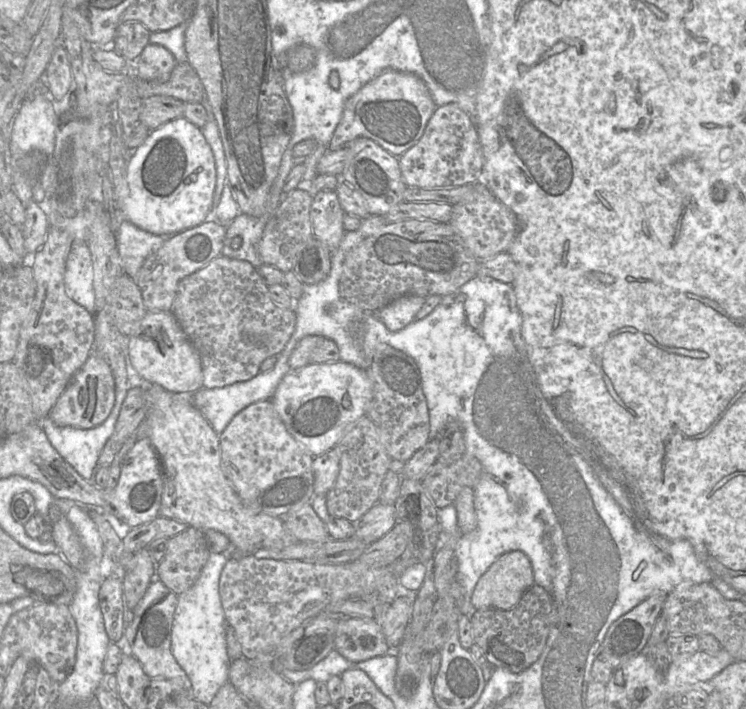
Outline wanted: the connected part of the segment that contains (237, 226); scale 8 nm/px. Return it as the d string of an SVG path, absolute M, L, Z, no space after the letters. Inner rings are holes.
M239 213L234 220L227 224L221 255L248 261L256 269L260 267L263 262L258 252L258 246L267 221L268 217L254 217ZM233 237L241 238L241 246L234 250L231 248Z

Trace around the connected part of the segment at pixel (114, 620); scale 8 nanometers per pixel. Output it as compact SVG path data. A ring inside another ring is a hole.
M118 566L118 570L106 577L99 591L99 604L103 614L104 626L111 642L117 643L124 636L124 592L123 578L125 569Z

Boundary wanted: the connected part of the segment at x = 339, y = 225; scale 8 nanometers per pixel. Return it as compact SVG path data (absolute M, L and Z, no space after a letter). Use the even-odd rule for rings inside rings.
M321 190L314 197L310 207L313 233L331 252L340 244L345 234L342 209L337 193L333 190Z

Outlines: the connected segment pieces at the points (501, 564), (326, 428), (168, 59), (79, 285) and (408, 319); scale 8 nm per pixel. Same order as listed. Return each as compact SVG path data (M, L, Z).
M511 551L501 555L481 576L471 596L473 610L496 608L510 610L520 601L526 590L534 585L532 565L521 551Z
M339 360L291 369L271 401L287 430L315 457L335 447L347 429L366 415L372 396L373 386L366 369Z
M148 43L137 61L130 64L130 70L142 80L166 82L176 64L177 61L168 49Z
M74 241L72 244L66 260L64 283L67 295L93 315L93 264L87 241Z
M404 295L381 308L378 317L390 331L397 332L415 320L424 302L422 296Z

